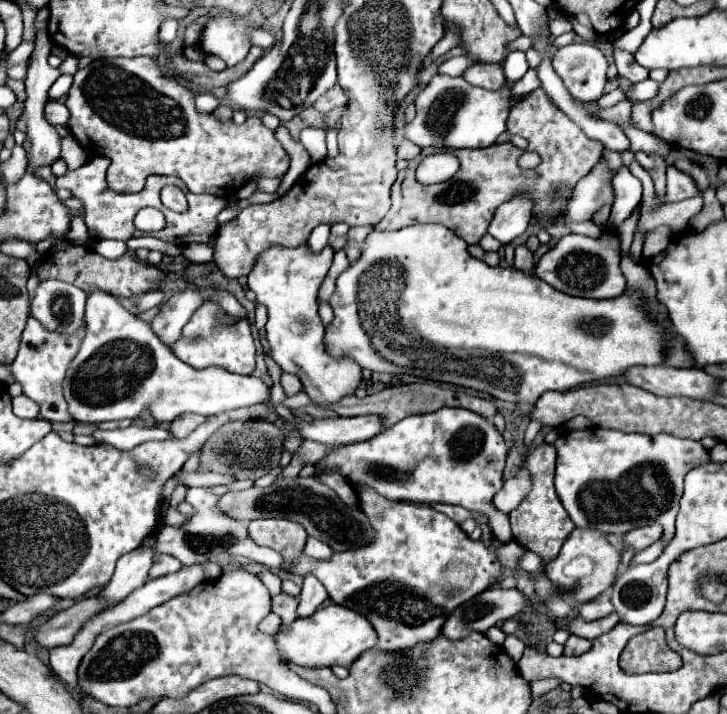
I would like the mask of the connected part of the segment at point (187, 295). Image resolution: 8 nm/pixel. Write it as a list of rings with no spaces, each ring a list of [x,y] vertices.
[[[182,290],[174,294],[168,302],[160,306],[160,312],[152,320],[152,330],[154,334],[164,342],[172,344],[174,340],[180,338],[182,326],[192,318],[194,310],[202,304],[202,298],[192,292],[192,290]]]

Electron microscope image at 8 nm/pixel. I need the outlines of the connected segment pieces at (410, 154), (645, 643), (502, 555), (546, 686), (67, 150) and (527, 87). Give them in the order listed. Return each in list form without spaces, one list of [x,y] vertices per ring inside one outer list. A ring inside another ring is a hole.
[[[404,140],[400,146],[398,146],[398,158],[402,160],[412,160],[414,156],[420,154],[420,148],[416,144],[412,144],[410,140]]]
[[[654,626],[638,636],[634,636],[624,652],[626,652],[626,664],[656,664],[658,672],[666,670],[678,670],[682,666],[680,654],[676,654],[664,638],[664,628]]]
[[[506,544],[498,549],[498,559],[505,567],[510,569],[519,570],[518,566],[518,559],[520,558],[521,554],[525,552],[525,549],[519,545],[514,544],[513,547],[510,547],[509,544]]]
[[[538,680],[538,682],[530,682],[530,694],[532,698],[538,698],[546,692],[550,692],[552,688],[556,688],[562,680]]]
[[[62,138],[62,160],[68,164],[68,170],[76,170],[88,162],[88,154],[74,138]]]
[[[530,68],[522,80],[518,80],[514,86],[512,86],[512,104],[516,104],[522,96],[530,94],[532,90],[536,90],[540,84],[538,84],[538,72],[534,68]]]

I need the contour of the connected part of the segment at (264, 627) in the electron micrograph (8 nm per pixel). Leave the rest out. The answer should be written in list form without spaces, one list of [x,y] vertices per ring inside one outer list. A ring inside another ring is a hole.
[[[268,614],[268,616],[260,622],[260,630],[262,630],[264,634],[270,634],[270,636],[276,634],[278,626],[280,626],[280,616],[278,616],[278,614]]]

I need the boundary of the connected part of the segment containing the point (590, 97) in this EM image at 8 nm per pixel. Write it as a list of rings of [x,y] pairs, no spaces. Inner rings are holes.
[[[572,42],[552,56],[552,66],[580,102],[596,102],[606,86],[606,58],[592,42]]]

